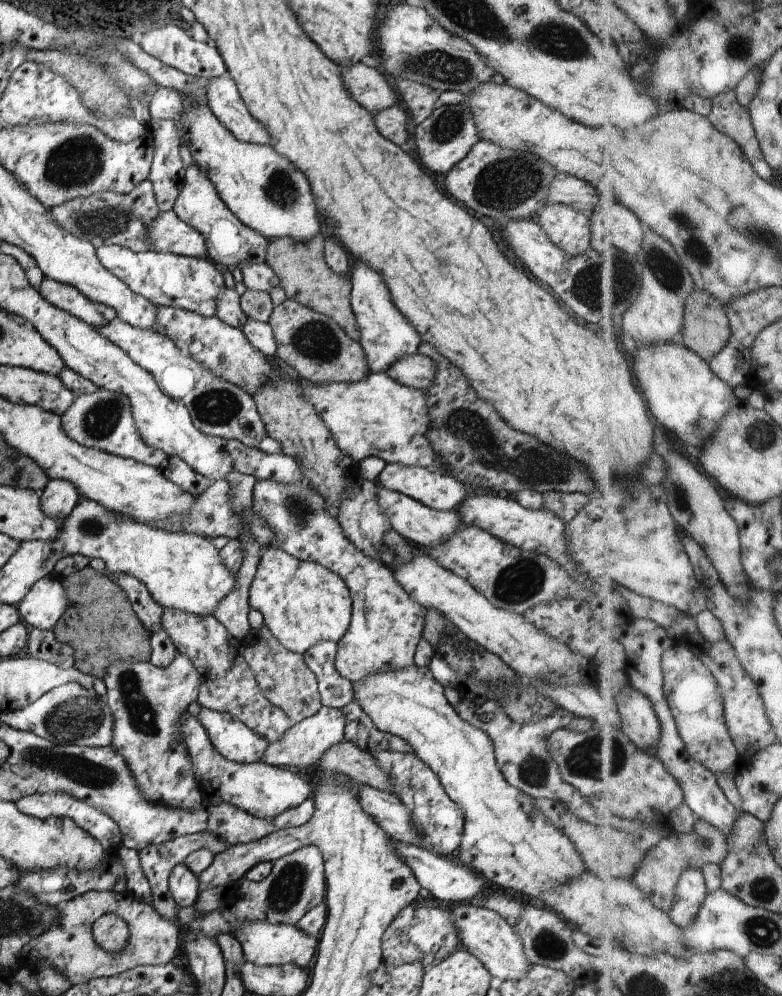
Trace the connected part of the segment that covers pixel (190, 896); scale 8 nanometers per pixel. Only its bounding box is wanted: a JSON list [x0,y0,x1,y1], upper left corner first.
[169,864,199,909]

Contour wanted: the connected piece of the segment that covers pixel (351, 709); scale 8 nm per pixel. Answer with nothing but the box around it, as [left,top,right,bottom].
[341,699,412,753]

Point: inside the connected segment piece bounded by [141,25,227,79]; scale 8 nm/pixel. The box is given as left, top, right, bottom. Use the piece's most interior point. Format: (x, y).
(175, 47)

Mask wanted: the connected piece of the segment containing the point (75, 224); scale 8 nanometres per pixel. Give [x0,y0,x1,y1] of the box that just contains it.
[49,179,159,252]

